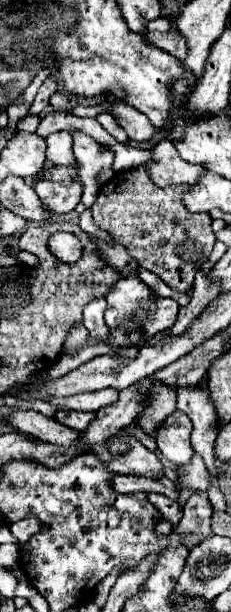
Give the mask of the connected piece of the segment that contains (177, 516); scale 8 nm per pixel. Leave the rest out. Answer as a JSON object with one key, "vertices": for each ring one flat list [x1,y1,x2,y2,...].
{"vertices":[[149,492,147,498,159,508,159,512,163,514,165,520,171,520,173,526,179,524,179,520,181,520,181,504,179,504,179,502,169,500,167,496,163,496,163,494,155,494,155,492]]}

